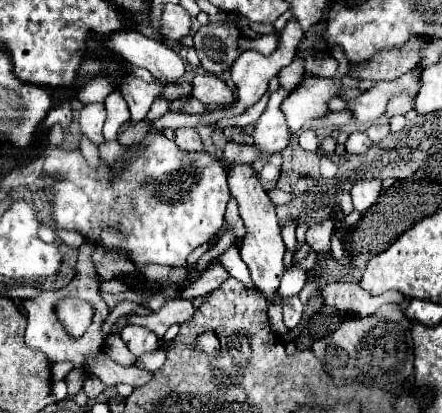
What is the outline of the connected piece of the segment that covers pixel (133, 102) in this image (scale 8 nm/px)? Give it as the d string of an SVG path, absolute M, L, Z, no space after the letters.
M124 76L120 82L120 92L124 96L124 100L128 102L128 108L132 112L132 122L138 122L142 118L146 118L152 102L156 100L156 96L166 88L168 84L162 80L152 80L152 82L144 82L140 78L132 78L132 76Z

